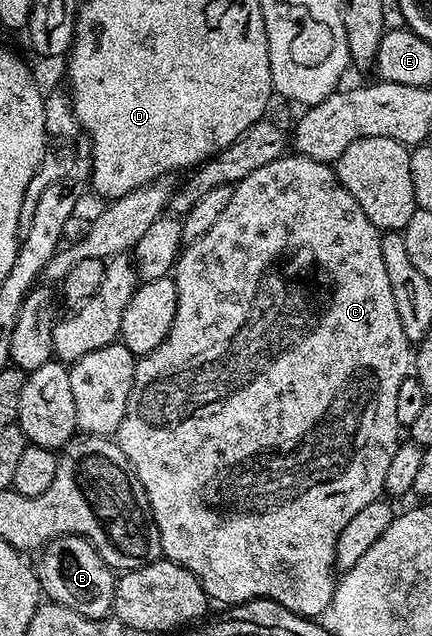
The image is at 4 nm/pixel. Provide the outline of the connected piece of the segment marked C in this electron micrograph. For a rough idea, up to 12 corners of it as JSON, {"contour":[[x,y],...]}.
{"contour":[[329,163],[181,249],[114,438],[213,603],[319,619],[414,366]]}

